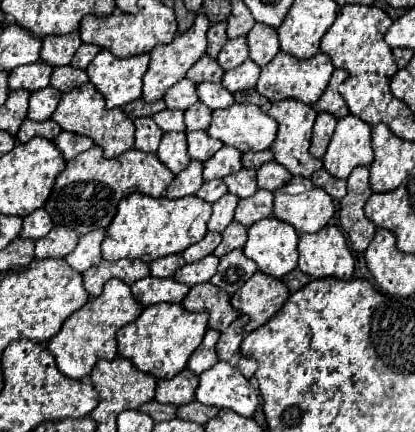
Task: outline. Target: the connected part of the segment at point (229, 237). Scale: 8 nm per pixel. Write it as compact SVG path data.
M231 222L225 232L223 232L223 240L221 244L215 248L215 256L225 256L227 252L235 250L235 248L243 248L247 242L247 226L239 224L239 222Z

